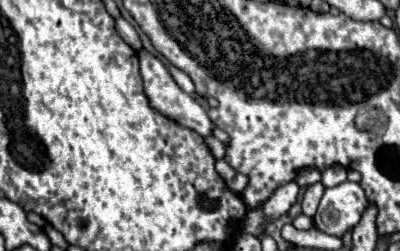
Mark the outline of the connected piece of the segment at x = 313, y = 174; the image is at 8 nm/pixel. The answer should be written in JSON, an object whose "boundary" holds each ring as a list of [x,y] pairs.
{"boundary":[[[302,168],[294,178],[294,182],[298,186],[310,186],[310,184],[314,184],[318,180],[320,180],[320,172],[316,168]]]}

